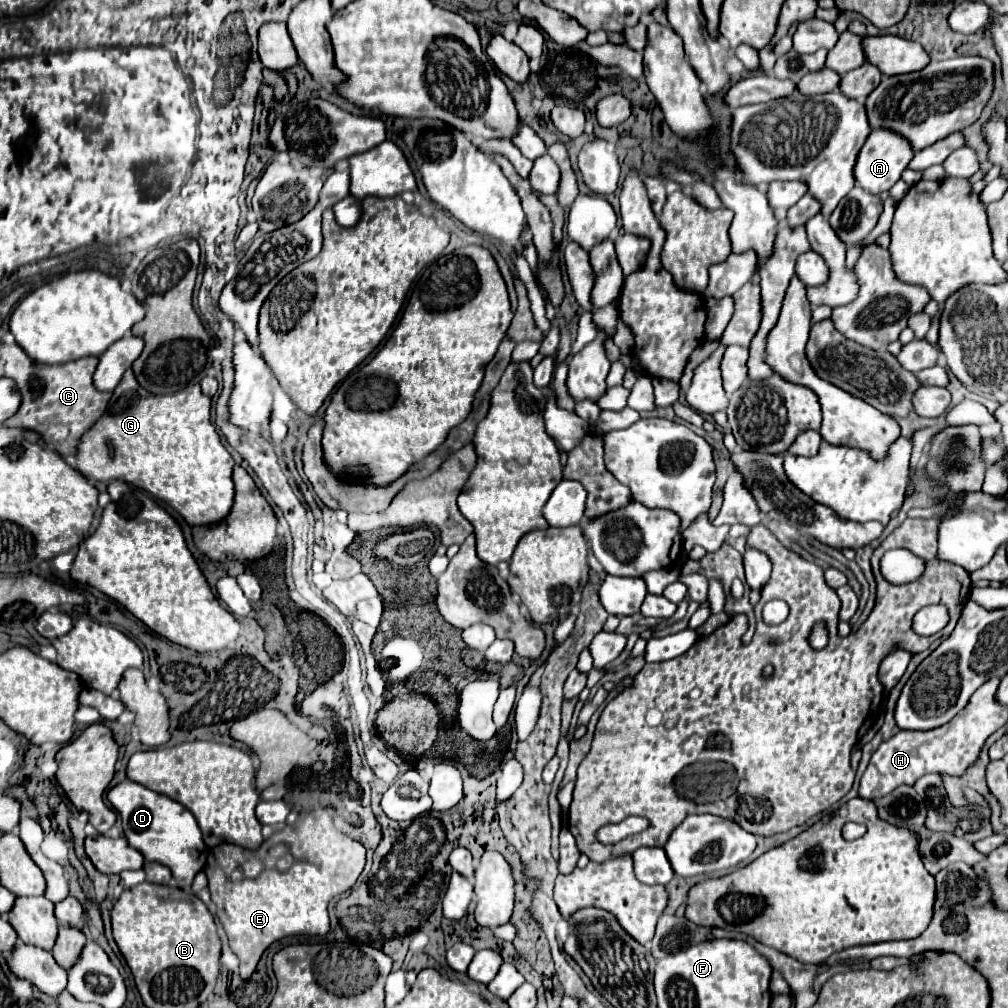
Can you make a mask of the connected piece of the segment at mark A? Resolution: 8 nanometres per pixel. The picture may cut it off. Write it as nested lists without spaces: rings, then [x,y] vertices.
[[[878,128],[868,136],[864,148],[858,154],[856,168],[854,168],[856,182],[862,188],[866,188],[866,192],[872,192],[872,194],[888,192],[900,180],[902,172],[908,168],[912,156],[914,156],[914,150],[908,144],[908,140],[904,140],[904,136],[900,136],[898,132],[892,132],[888,128]]]

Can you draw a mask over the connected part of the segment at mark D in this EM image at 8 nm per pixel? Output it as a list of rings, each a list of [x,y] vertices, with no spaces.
[[[124,780],[118,786],[110,788],[108,802],[122,818],[122,830],[128,844],[140,850],[144,858],[168,866],[176,880],[176,886],[182,890],[190,890],[194,876],[204,868],[208,858],[208,848],[202,840],[202,832],[192,812],[176,800],[132,780]]]

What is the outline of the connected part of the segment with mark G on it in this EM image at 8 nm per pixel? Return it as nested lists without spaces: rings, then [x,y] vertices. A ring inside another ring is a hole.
[[[132,370],[124,372],[124,378],[112,392],[110,404],[104,416],[84,432],[76,452],[78,470],[84,472],[88,478],[110,482],[122,480],[134,484],[150,492],[152,496],[170,504],[190,526],[198,524],[214,524],[228,516],[234,500],[234,482],[232,482],[232,466],[234,460],[228,450],[222,446],[216,428],[210,422],[210,398],[202,394],[198,384],[190,384],[188,388],[156,396],[146,392],[134,378]]]

